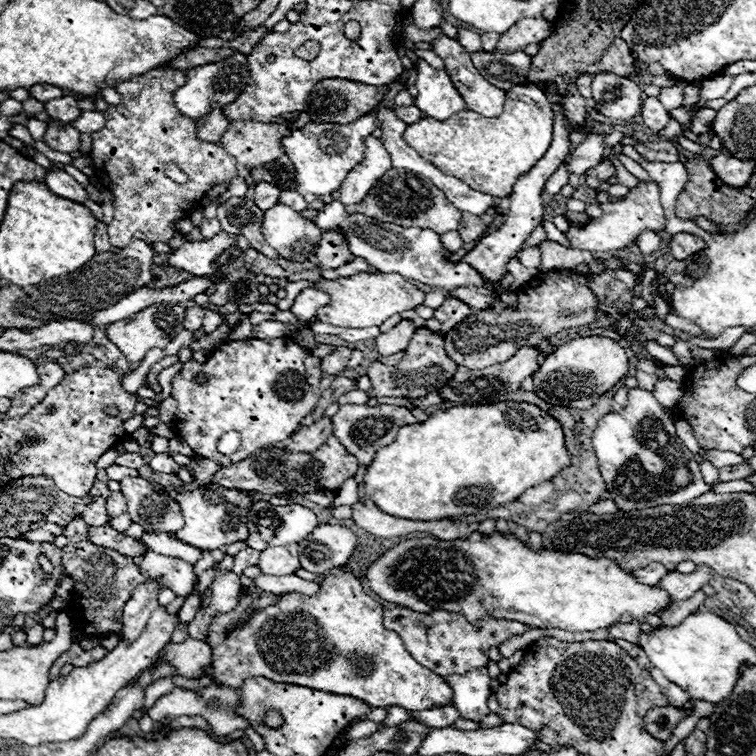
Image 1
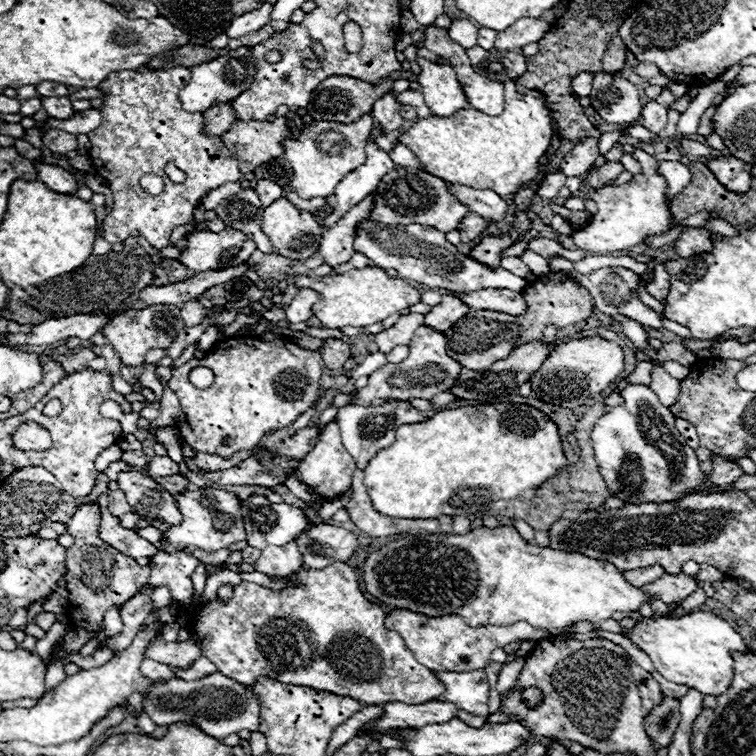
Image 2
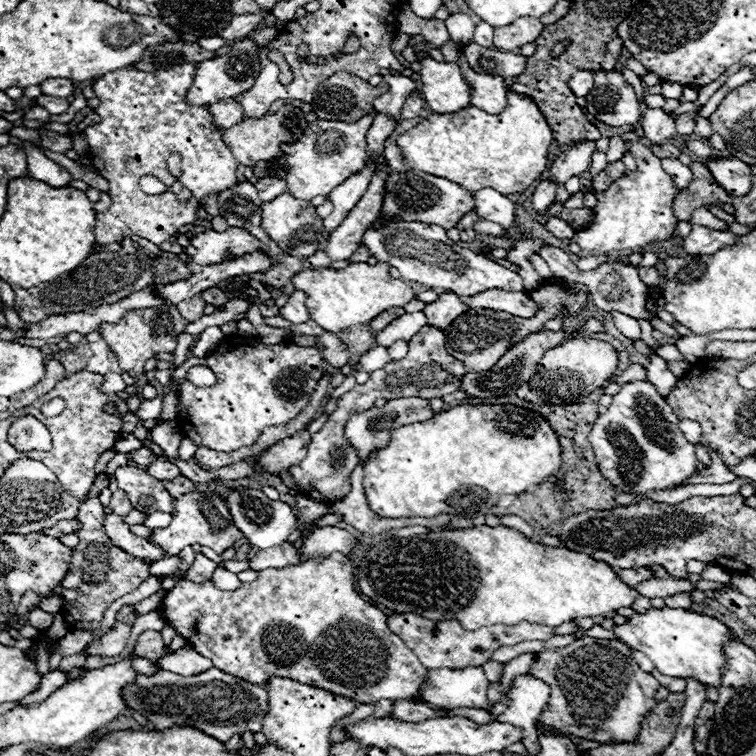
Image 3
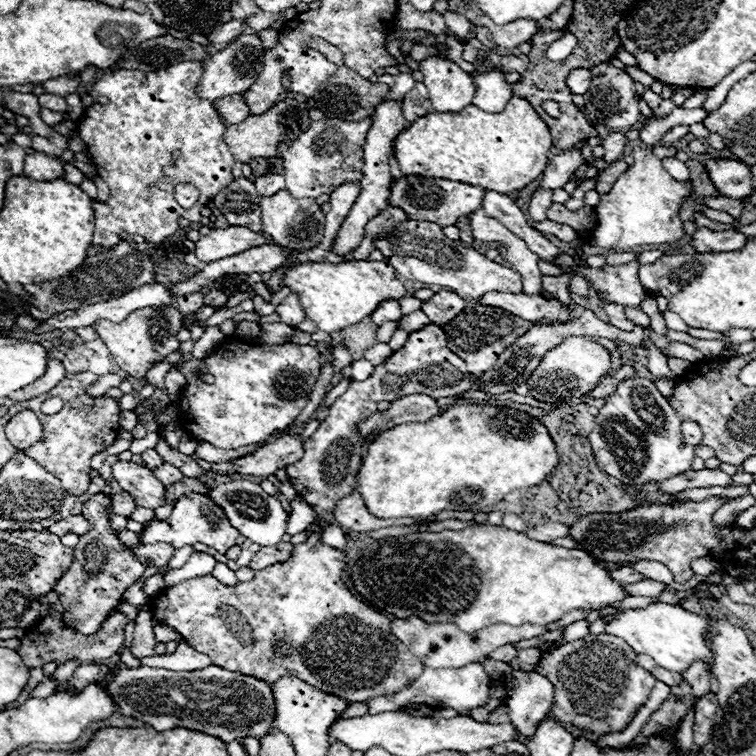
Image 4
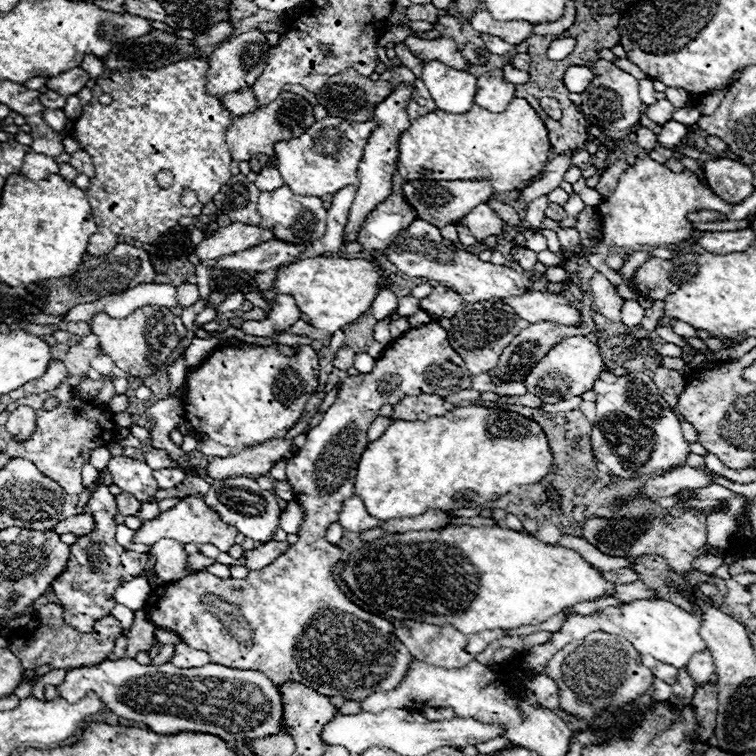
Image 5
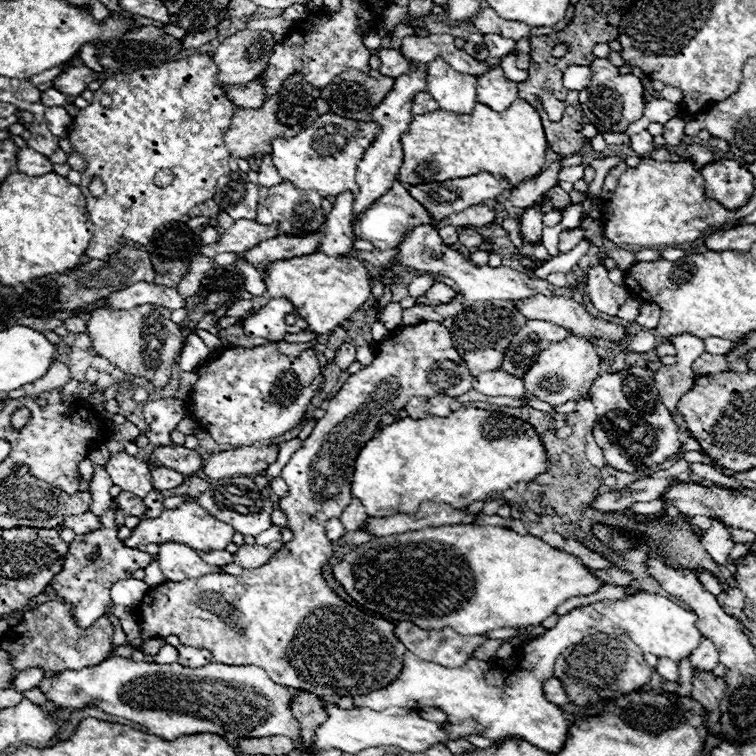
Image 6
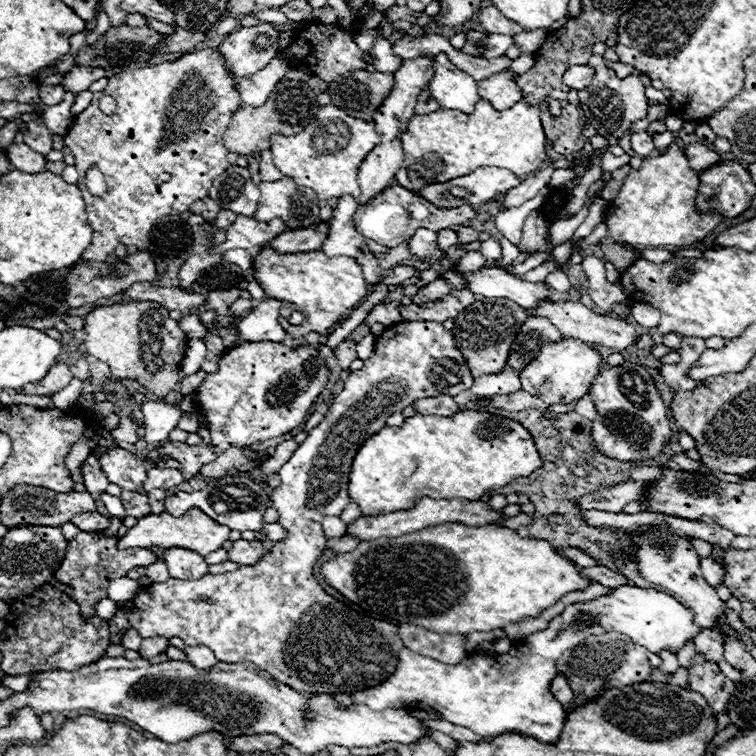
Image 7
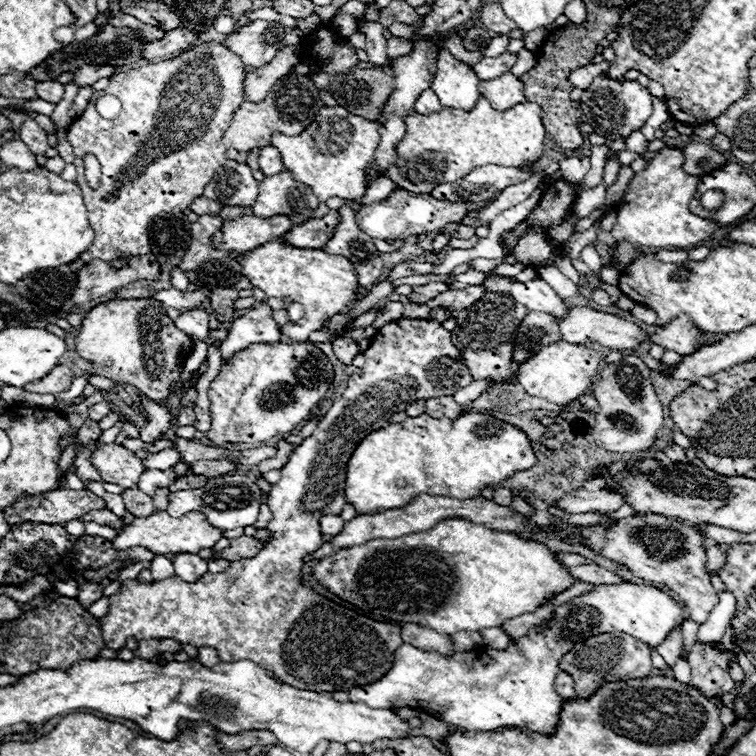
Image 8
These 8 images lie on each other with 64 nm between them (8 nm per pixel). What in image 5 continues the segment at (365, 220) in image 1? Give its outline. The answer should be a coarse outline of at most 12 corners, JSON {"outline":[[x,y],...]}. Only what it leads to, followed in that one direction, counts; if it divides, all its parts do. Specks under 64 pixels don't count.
{"outline":[[416,220],[386,258],[466,302],[526,294],[524,274]]}

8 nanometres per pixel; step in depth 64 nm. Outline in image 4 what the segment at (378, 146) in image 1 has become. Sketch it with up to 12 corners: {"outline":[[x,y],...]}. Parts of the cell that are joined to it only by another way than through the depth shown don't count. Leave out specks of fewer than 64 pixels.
{"outline":[[360,182],[330,194],[322,246],[332,248],[336,234],[360,194]]}

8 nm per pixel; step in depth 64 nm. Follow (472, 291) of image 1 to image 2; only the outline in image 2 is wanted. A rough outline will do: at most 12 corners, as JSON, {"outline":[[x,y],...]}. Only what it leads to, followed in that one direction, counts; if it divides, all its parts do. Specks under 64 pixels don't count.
{"outline":[[512,290],[460,294],[472,310],[512,316],[528,312],[524,296]]}

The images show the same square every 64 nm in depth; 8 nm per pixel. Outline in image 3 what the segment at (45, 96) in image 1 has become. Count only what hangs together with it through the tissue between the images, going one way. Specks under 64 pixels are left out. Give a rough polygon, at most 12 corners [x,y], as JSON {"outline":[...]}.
{"outline":[[68,78],[42,82],[42,94],[68,98],[76,84]]}

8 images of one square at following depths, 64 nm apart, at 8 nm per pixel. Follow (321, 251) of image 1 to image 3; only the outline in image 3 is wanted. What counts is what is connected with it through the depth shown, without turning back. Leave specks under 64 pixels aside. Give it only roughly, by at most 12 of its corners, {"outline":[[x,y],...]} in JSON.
{"outline":[[388,168],[374,172],[348,218],[326,238],[332,260],[348,260],[382,214]]}

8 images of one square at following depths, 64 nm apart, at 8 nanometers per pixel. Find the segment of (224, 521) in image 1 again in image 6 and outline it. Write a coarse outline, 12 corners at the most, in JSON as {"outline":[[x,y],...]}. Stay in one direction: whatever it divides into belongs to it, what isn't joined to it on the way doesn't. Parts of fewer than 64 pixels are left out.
{"outline":[[196,502],[144,518],[124,546],[180,542],[224,550],[232,526]]}

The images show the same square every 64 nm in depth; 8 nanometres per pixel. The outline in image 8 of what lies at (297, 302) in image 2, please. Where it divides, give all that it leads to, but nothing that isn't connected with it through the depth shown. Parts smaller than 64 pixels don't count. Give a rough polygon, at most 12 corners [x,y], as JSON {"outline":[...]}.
{"outline":[[266,304],[246,312],[220,344],[222,362],[250,344],[280,342]]}

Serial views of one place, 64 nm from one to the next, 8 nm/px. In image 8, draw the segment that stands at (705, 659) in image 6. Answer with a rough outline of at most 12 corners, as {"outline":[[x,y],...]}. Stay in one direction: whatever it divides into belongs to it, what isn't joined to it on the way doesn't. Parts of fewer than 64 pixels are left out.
{"outline":[[730,590],[700,624],[698,640],[722,644],[730,638],[736,600]]}

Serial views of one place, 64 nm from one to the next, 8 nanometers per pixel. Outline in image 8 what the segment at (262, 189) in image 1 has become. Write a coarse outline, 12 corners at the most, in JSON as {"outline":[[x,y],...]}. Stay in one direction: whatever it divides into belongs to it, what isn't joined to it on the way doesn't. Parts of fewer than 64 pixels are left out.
{"outline":[[270,144],[260,150],[260,170],[266,176],[284,170],[280,152]]}

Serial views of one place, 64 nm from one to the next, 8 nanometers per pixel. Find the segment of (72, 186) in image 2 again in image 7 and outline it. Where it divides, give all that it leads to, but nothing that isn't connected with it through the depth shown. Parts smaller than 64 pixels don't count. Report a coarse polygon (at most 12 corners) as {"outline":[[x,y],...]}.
{"outline":[[24,142],[6,148],[8,162],[22,172],[46,170],[44,156]]}

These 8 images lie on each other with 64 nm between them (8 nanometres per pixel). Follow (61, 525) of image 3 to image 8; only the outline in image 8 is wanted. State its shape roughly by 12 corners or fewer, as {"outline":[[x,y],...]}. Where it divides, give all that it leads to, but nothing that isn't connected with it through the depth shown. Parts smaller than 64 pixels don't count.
{"outline":[[92,510],[82,522],[96,522],[120,530],[124,522],[110,510]]}

